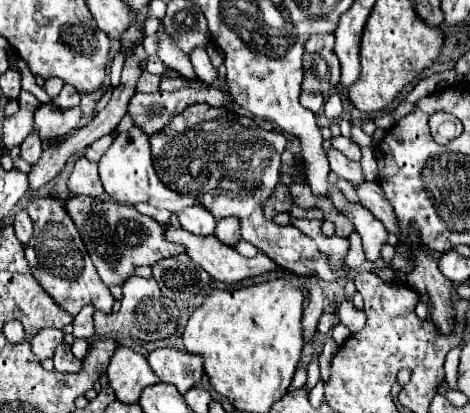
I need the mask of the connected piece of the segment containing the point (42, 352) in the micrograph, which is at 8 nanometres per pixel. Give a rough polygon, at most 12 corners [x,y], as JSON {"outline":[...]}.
{"outline":[[44,328],[30,344],[38,360],[54,356],[64,334]]}

